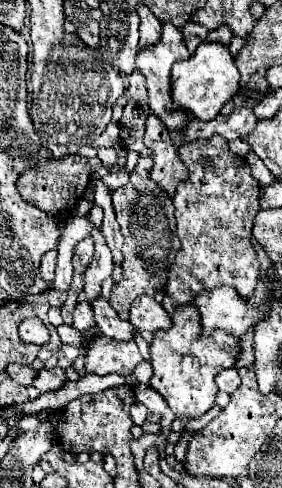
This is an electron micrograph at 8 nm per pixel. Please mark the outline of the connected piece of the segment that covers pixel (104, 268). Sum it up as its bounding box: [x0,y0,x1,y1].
[84,227,114,301]

